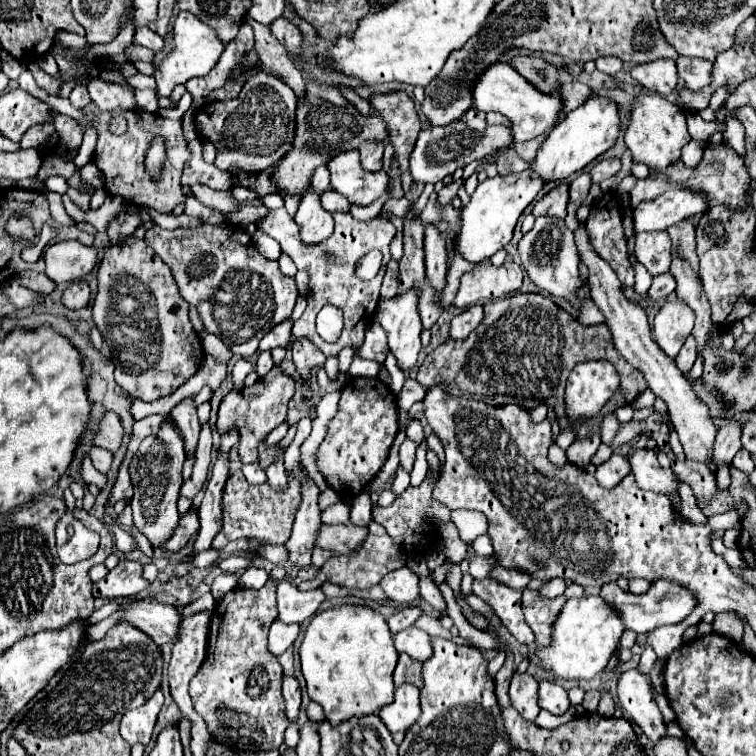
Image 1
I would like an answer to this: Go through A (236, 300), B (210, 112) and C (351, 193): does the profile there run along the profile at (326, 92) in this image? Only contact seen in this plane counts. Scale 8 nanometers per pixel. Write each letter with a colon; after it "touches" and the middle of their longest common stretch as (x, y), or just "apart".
A: apart
B: touches (294, 134)
C: touches (339, 153)

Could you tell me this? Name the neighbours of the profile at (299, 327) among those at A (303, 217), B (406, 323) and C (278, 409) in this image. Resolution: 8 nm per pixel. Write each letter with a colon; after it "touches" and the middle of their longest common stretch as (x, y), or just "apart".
A: touches (317, 243)
B: touches (376, 308)
C: apart

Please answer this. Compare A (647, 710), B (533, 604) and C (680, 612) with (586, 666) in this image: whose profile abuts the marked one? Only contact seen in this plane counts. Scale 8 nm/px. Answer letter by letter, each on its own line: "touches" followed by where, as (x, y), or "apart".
A: apart
B: touches (552, 627)
C: touches (615, 608)

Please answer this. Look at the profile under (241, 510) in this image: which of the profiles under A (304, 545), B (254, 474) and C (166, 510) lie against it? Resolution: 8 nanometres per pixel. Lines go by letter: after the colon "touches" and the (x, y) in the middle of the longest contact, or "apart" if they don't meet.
A: touches (295, 513)
B: touches (249, 482)
C: apart

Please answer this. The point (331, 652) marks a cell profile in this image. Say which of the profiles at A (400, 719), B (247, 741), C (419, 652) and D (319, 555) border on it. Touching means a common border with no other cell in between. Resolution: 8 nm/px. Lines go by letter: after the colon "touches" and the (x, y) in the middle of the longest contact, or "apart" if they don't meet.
A: touches (389, 703)
B: apart
C: touches (394, 645)
D: apart

